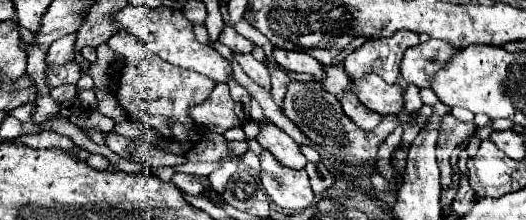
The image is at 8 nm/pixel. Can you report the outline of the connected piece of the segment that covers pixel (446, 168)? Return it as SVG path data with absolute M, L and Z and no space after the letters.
M448 159L438 161L440 169L440 183L442 190L447 190L451 186L452 169Z

